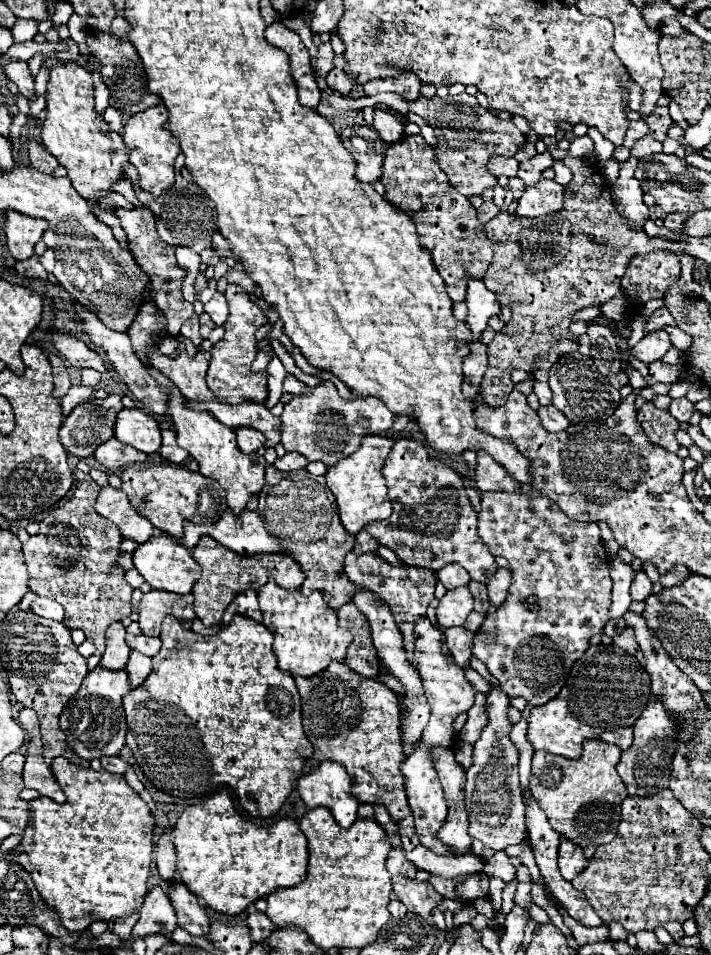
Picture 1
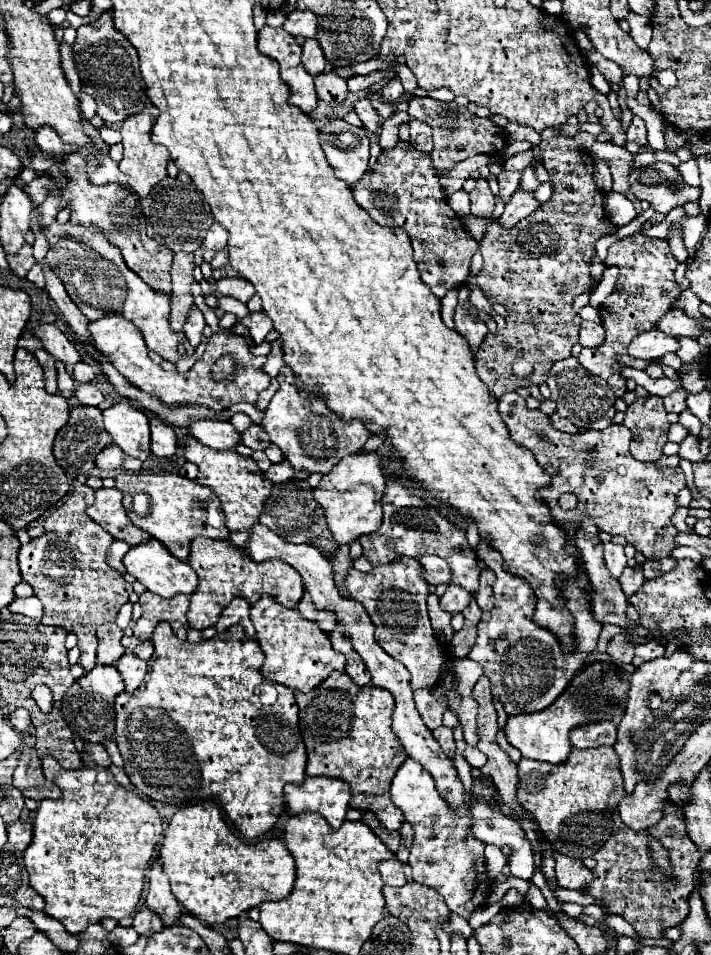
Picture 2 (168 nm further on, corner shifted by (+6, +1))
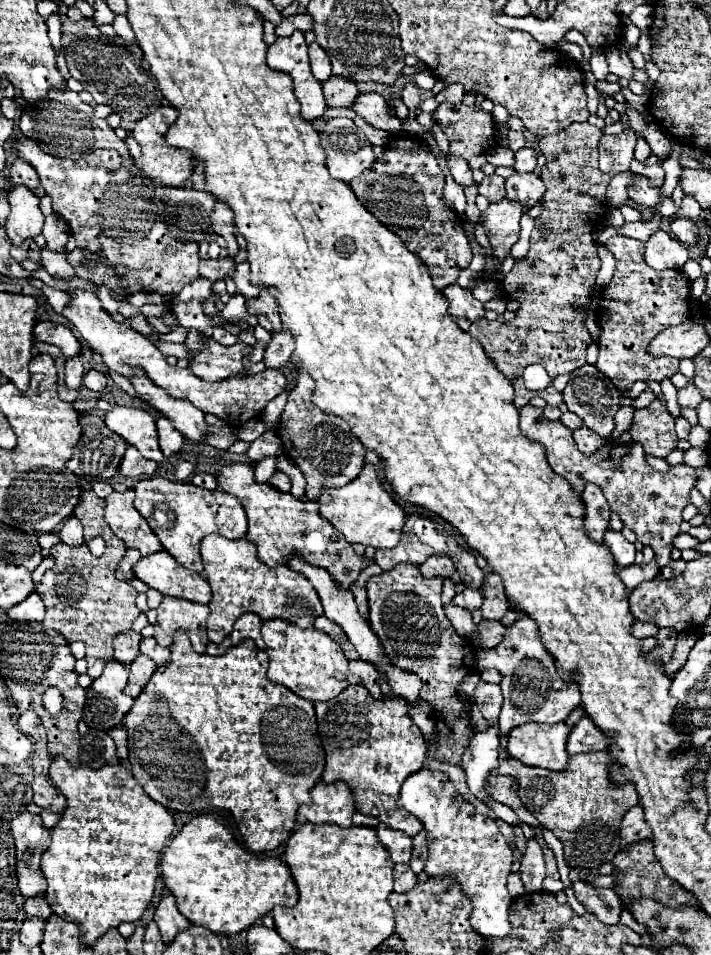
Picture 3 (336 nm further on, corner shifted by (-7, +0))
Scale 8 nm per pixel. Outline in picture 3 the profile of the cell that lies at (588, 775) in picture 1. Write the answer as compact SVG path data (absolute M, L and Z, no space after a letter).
M606 751L580 753L576 757L570 757L570 763L568 763L566 771L558 773L558 771L544 771L544 769L538 769L538 767L524 767L524 765L516 763L516 759L500 755L498 773L518 779L518 785L520 785L518 795L520 795L524 807L538 819L538 823L542 827L550 829L562 841L564 857L566 857L566 863L570 867L592 871L592 869L598 869L600 865L612 861L614 855L620 849L620 837L618 837L620 821L622 821L622 817L626 815L628 809L638 805L636 787L632 787L632 783L626 783L624 787L614 787L610 783L608 761L610 761L610 755L606 755Z

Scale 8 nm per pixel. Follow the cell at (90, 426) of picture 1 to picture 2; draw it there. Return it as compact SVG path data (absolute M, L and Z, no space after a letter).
M75 406L71 410L69 422L57 432L53 454L55 454L61 468L75 466L75 468L79 468L83 472L89 472L95 466L95 456L107 444L111 444L111 436L103 428L103 412L99 408L95 408L95 406Z

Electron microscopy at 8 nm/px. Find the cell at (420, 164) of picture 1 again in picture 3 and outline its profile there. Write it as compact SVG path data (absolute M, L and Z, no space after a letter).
M396 135L388 141L384 147L384 159L374 161L372 171L364 171L360 177L348 183L358 201L386 227L392 231L414 231L412 237L406 241L408 251L416 253L418 259L428 267L430 277L434 281L436 289L444 289L450 283L454 283L460 275L462 269L466 269L472 261L472 251L468 245L468 237L464 233L464 223L458 213L448 209L442 199L442 189L444 189L444 173L436 161L436 155L432 153L430 145L422 137L406 137L406 135Z

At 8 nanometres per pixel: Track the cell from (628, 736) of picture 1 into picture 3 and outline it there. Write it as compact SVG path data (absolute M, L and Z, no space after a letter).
M586 715L572 727L568 741L566 741L566 751L568 755L578 755L578 753L588 753L588 751L606 751L608 747L608 737L594 727L592 719Z

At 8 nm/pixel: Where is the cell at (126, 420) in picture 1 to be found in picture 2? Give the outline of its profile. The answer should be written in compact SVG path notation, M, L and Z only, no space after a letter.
M117 402L109 410L103 410L103 422L105 430L113 436L113 444L133 458L147 460L151 454L151 432L149 418L143 410L127 402Z

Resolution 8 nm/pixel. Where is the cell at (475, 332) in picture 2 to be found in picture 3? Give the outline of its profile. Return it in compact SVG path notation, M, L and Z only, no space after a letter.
M452 283L446 289L442 289L442 295L448 301L448 313L452 317L464 317L468 321L476 321L484 317L482 303L474 299L468 289L462 289L458 283Z

